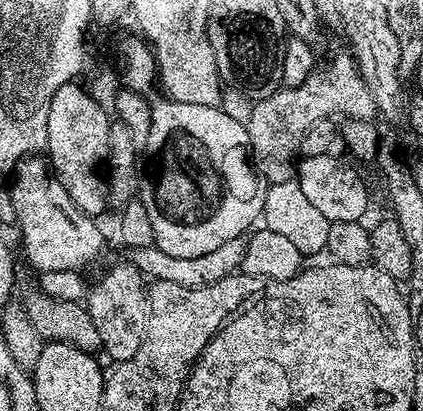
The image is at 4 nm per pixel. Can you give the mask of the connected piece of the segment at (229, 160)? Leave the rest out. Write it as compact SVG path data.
M162 100L151 105L151 125L145 134L147 142L143 149L141 145L137 199L149 214L149 223L153 223L154 248L177 259L197 259L230 241L239 241L242 233L246 234L252 228L250 225L260 220L265 185L251 160L246 125L229 119L222 108L214 105Z

